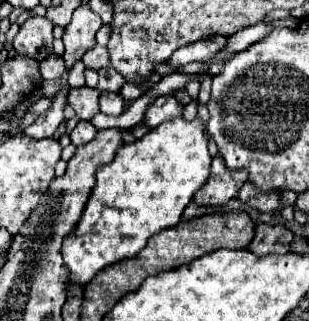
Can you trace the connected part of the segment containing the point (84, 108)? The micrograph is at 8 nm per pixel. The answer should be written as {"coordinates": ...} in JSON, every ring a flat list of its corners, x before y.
{"coordinates":[[90,86,70,88,68,102,80,120,90,120,98,112,98,92]]}

